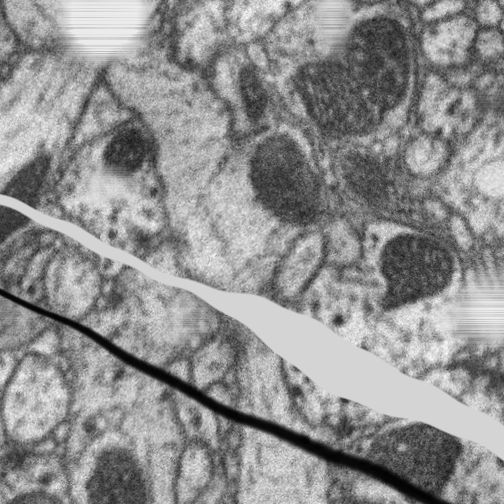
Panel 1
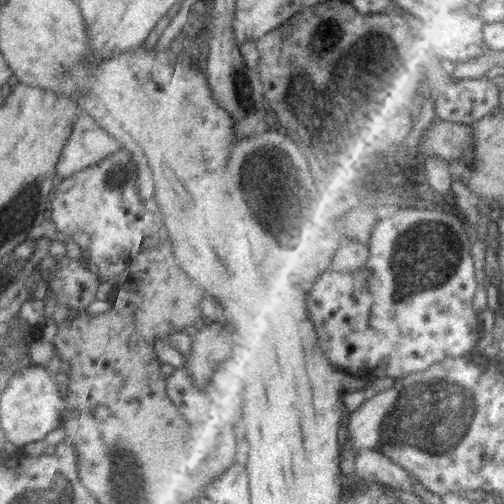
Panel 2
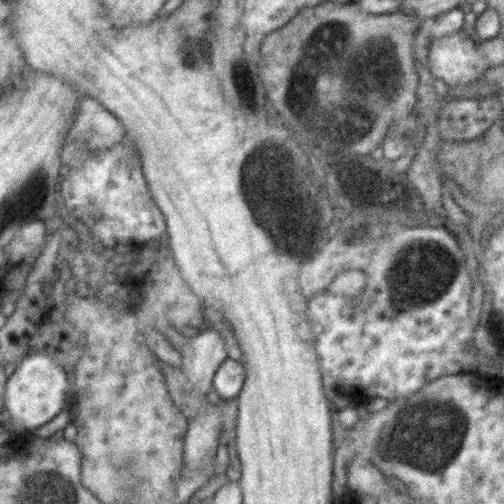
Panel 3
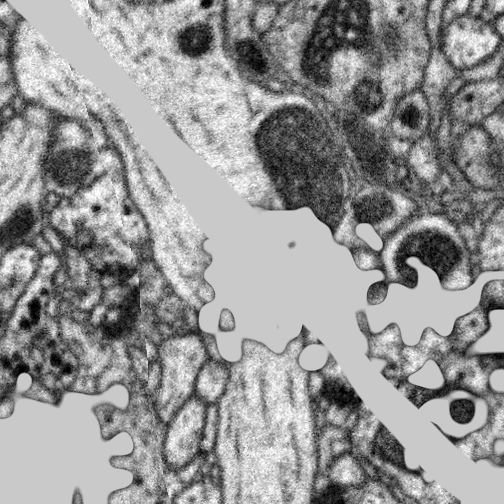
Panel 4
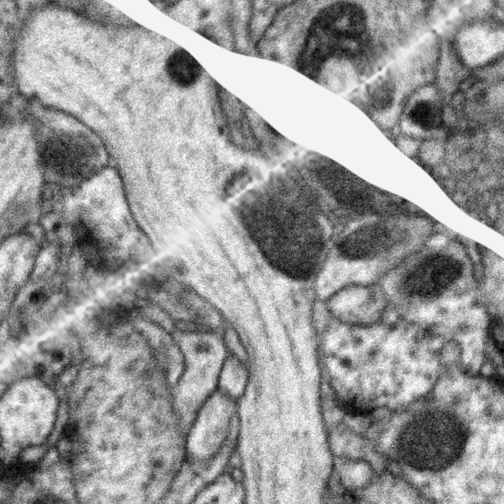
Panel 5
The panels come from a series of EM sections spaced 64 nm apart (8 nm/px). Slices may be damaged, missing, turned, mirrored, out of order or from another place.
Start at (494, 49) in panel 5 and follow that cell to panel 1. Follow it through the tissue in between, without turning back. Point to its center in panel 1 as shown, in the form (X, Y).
(451, 42)

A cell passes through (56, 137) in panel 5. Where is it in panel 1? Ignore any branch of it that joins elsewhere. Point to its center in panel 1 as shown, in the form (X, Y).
(102, 113)

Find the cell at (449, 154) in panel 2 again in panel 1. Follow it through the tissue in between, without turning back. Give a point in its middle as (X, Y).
(425, 156)

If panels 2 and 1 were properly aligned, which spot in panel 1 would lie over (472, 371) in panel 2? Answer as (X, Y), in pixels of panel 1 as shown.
(466, 382)

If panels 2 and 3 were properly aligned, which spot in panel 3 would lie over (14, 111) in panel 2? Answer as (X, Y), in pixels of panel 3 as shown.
(22, 93)

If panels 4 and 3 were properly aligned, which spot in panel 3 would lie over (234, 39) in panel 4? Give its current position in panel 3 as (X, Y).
(230, 57)

